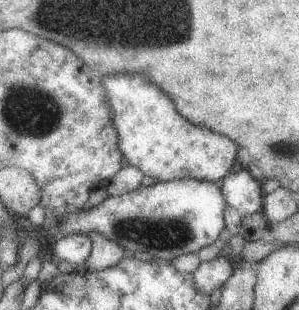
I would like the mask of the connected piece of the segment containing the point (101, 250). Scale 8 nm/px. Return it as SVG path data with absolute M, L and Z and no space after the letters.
M94 232L92 237L95 247L93 255L86 262L88 270L103 271L118 266L126 258L126 247L123 244L110 240L100 232Z

